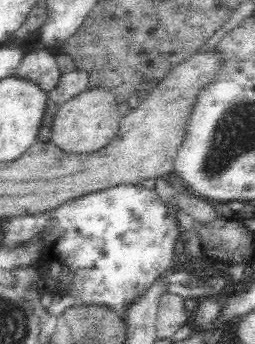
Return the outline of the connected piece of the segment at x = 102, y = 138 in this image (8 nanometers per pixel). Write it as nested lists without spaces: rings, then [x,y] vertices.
[[[104,88],[86,90],[58,106],[53,119],[51,139],[65,152],[87,154],[98,151],[116,137],[121,118],[115,95],[110,90]]]

